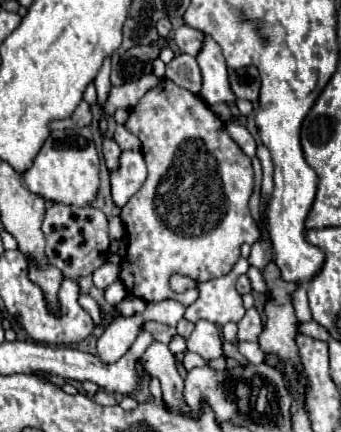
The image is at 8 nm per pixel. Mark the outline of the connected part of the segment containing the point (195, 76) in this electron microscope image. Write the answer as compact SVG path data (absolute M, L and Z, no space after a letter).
M179 54L177 58L173 58L173 62L167 64L165 78L193 94L199 94L201 90L201 72L197 60L189 54Z

